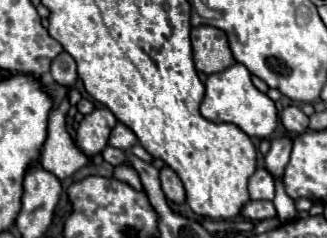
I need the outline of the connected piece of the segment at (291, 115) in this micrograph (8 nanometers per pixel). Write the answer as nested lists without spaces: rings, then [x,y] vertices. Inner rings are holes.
[[[290,105],[280,113],[280,121],[282,125],[290,131],[290,133],[304,133],[308,129],[308,117],[302,113],[300,107]]]

